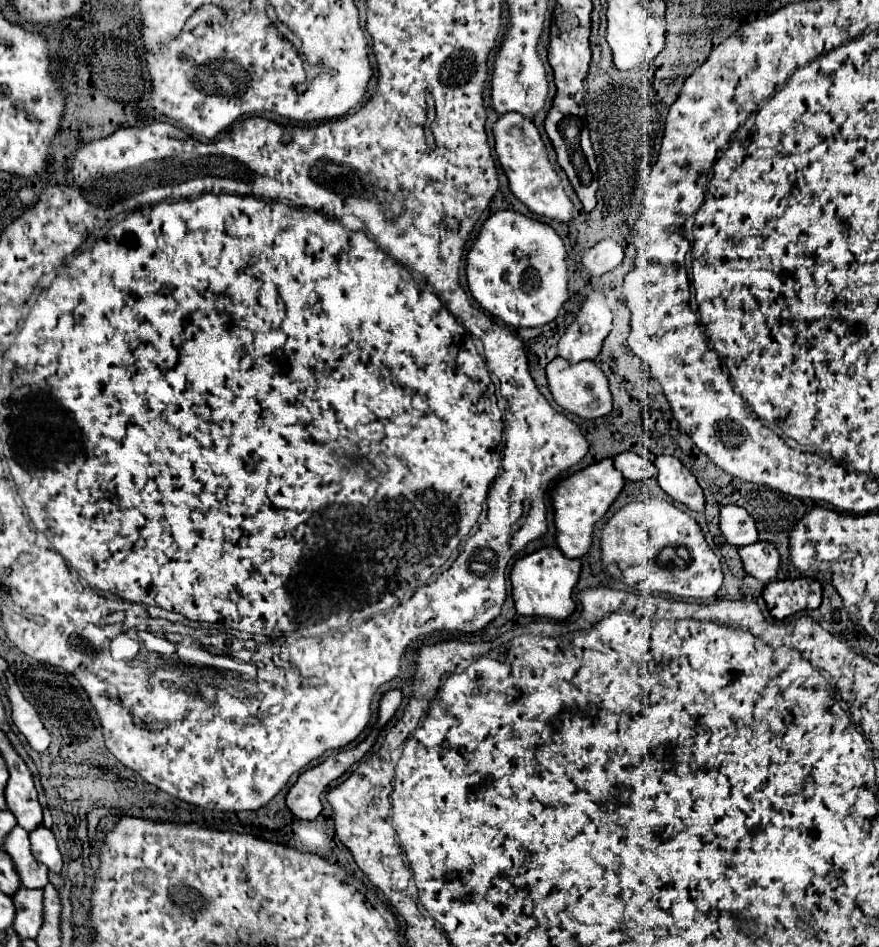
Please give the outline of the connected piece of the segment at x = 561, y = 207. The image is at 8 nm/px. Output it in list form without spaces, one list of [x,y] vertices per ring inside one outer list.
[[[503,113],[499,115],[497,123],[493,125],[495,135],[495,151],[499,155],[501,167],[509,179],[509,187],[513,195],[523,201],[535,215],[555,221],[569,221],[573,203],[565,195],[559,175],[555,173],[553,165],[549,163],[545,145],[541,141],[541,135],[535,127],[535,123],[521,115],[521,113]]]

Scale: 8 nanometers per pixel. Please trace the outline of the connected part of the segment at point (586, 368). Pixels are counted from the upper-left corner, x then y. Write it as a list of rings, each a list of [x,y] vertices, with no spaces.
[[[555,357],[549,365],[547,365],[547,383],[549,383],[549,391],[555,399],[555,403],[559,407],[563,407],[565,411],[583,417],[583,419],[597,419],[603,417],[611,411],[613,401],[611,401],[611,393],[609,393],[609,383],[605,373],[593,363],[593,361],[579,361],[579,363],[569,363],[563,357]]]

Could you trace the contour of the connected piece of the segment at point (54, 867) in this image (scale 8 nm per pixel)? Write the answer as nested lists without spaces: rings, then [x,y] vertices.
[[[39,825],[37,829],[33,829],[33,831],[29,833],[29,841],[31,841],[31,851],[33,851],[33,855],[35,855],[43,865],[47,865],[49,871],[59,873],[61,867],[63,867],[63,861],[61,861],[61,853],[59,853],[59,849],[57,849],[57,841],[55,841],[53,833],[51,833],[47,827]]]

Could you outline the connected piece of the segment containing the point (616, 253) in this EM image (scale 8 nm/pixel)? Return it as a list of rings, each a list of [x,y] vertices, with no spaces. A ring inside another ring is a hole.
[[[603,239],[603,241],[595,243],[581,257],[583,267],[591,275],[603,275],[603,273],[615,269],[621,261],[623,261],[623,249],[621,249],[619,243],[615,243],[611,239]]]

